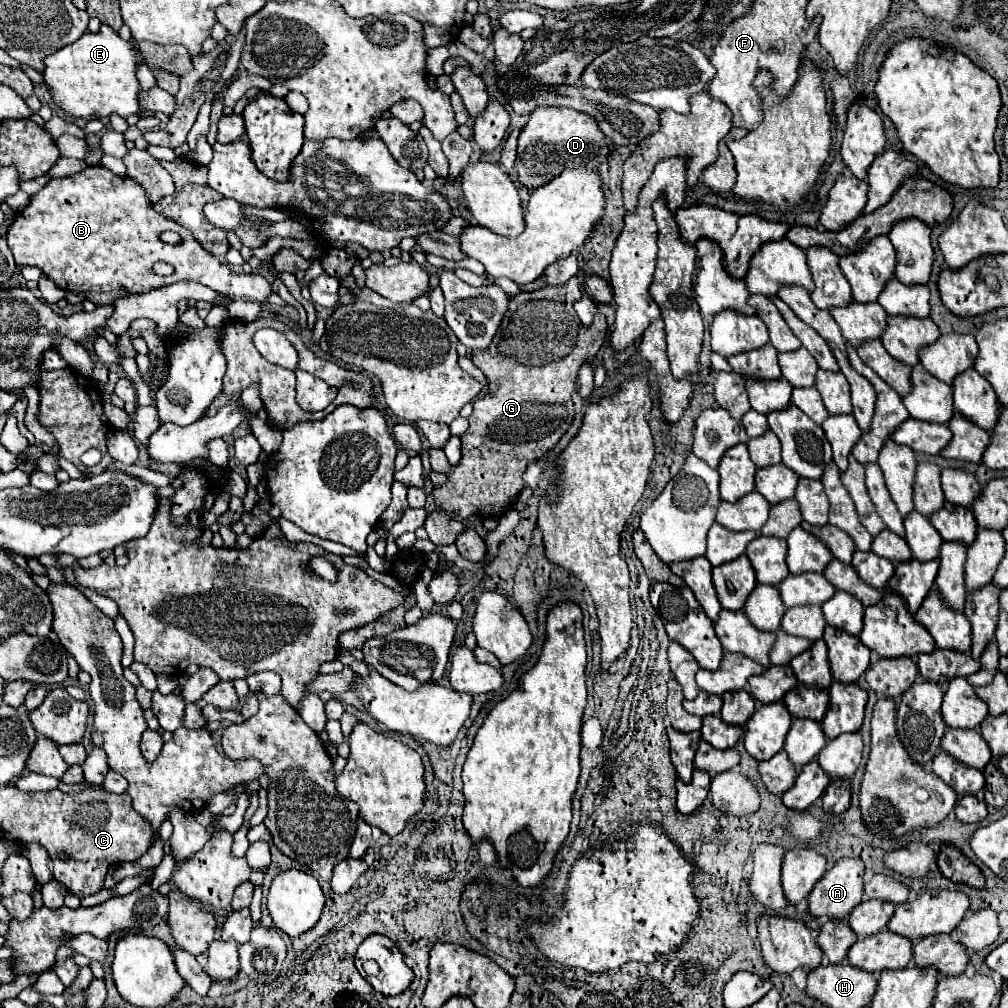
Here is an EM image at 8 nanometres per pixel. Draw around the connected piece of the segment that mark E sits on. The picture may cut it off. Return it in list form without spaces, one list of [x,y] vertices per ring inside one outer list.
[[[107,24],[101,26],[99,34],[83,34],[77,42],[61,48],[59,52],[45,58],[43,80],[49,88],[51,100],[67,114],[75,118],[103,118],[113,112],[127,118],[139,112],[139,82],[135,78],[135,62],[143,62],[139,52],[133,50],[131,42],[119,38]]]

